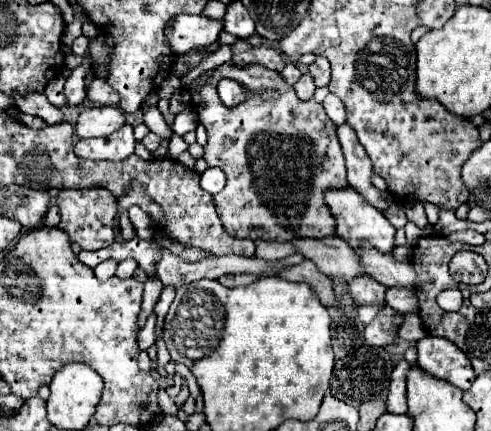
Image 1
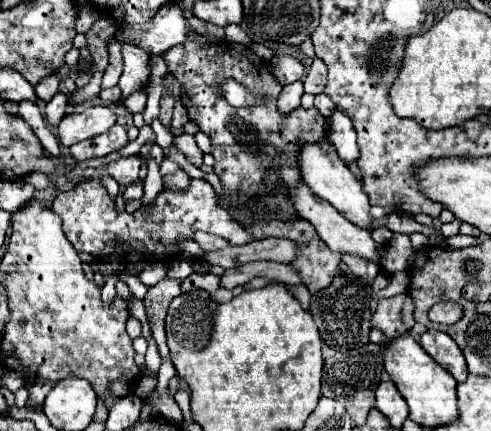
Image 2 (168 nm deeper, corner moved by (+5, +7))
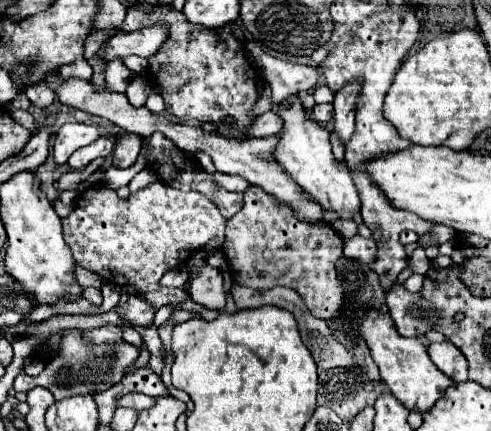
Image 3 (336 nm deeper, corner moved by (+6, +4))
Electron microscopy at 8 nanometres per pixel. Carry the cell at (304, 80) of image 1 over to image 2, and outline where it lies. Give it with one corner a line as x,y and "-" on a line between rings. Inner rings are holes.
296,81
296,83
290,83
282,89
276,105
278,105
278,111
280,113
290,113
294,109
300,107
300,97
302,97
302,81

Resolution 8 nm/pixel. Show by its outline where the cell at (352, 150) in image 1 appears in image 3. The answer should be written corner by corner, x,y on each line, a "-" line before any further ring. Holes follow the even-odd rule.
347,84
341,92
335,94
333,106
333,130
343,144
347,144
355,132
355,102
357,102
357,84

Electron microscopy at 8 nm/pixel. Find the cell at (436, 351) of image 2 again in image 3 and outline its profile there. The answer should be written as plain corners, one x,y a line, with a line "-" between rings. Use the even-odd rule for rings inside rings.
431,342
429,344
429,356
433,364
445,372
451,380
455,382
465,382
467,380
467,364
465,356
461,356
459,348
453,348
449,342

